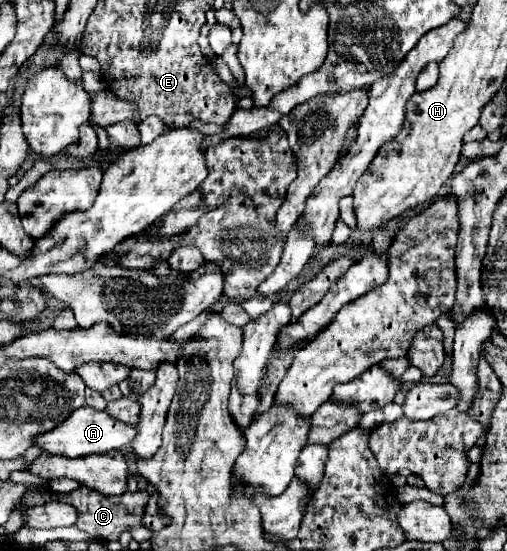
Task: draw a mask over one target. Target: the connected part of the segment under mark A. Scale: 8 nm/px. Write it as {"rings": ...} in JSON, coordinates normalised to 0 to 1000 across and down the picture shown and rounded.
{"rings":[[[176,737],[152,740],[128,766],[108,773],[97,784],[69,791],[69,809],[97,828],[132,828],[132,831],[164,831],[176,824],[207,824],[215,817],[235,817],[250,809],[266,795],[262,773],[243,773],[243,766],[219,759],[211,748],[191,748]]]}

